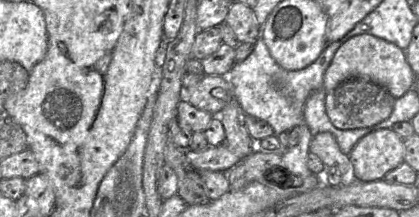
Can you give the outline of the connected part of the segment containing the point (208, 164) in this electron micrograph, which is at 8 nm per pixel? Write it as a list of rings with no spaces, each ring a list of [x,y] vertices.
[[[226,143],[218,146],[209,146],[201,152],[186,150],[186,157],[192,167],[197,171],[222,171],[228,172],[242,159],[234,154]]]

